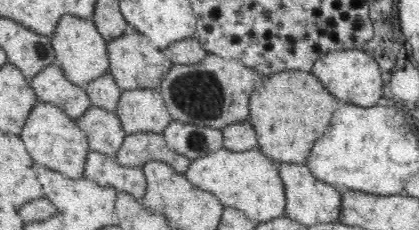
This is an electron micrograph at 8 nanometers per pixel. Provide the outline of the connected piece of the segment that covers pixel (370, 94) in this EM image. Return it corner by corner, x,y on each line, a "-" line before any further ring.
367,49
333,50
313,64
311,73
315,75
329,92
340,101
369,108
377,106
381,97
389,95
381,79
381,69

